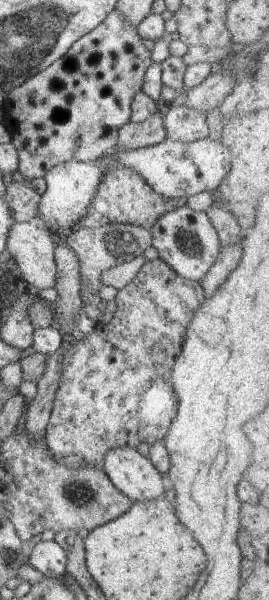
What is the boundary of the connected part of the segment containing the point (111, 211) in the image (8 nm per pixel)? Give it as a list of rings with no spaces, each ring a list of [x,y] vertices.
[[[120,164],[105,172],[85,216],[80,221],[88,229],[109,223],[129,223],[152,231],[162,215],[185,205],[187,198],[166,199],[163,195],[157,194],[134,170]]]

